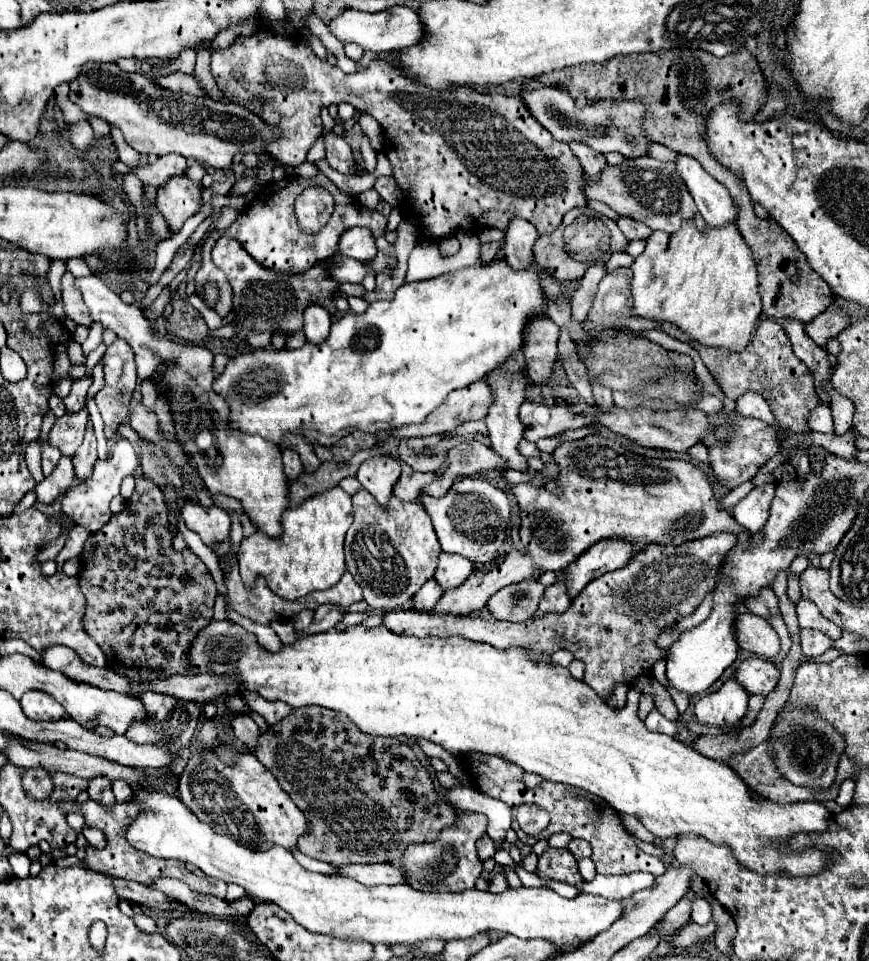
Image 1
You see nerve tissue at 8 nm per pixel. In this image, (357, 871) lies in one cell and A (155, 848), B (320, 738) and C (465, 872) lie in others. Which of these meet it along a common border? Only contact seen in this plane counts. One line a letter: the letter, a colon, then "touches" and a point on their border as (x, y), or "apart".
A: touches (371, 885)
B: touches (367, 862)
C: touches (404, 870)

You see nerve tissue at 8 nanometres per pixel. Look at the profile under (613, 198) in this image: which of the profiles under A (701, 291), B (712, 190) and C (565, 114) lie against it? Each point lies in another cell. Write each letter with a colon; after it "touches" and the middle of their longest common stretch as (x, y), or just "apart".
A: touches (680, 225)
B: touches (689, 193)
C: touches (635, 156)

